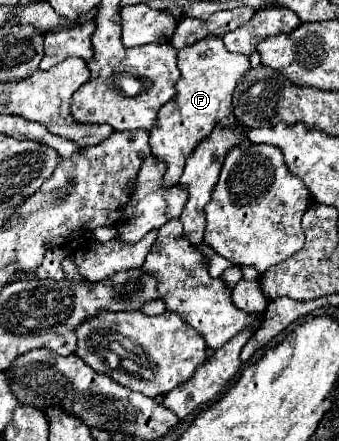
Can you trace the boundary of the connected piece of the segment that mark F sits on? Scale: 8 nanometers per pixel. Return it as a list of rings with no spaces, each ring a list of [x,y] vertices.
[[[203,38],[195,46],[181,48],[177,54],[177,66],[181,70],[181,78],[175,84],[177,94],[161,106],[157,124],[149,130],[149,146],[153,156],[167,164],[167,170],[163,174],[165,188],[171,188],[179,182],[183,166],[193,150],[213,132],[221,118],[231,116],[233,90],[239,80],[251,70],[249,58],[245,58],[243,54],[227,52],[221,38]]]

